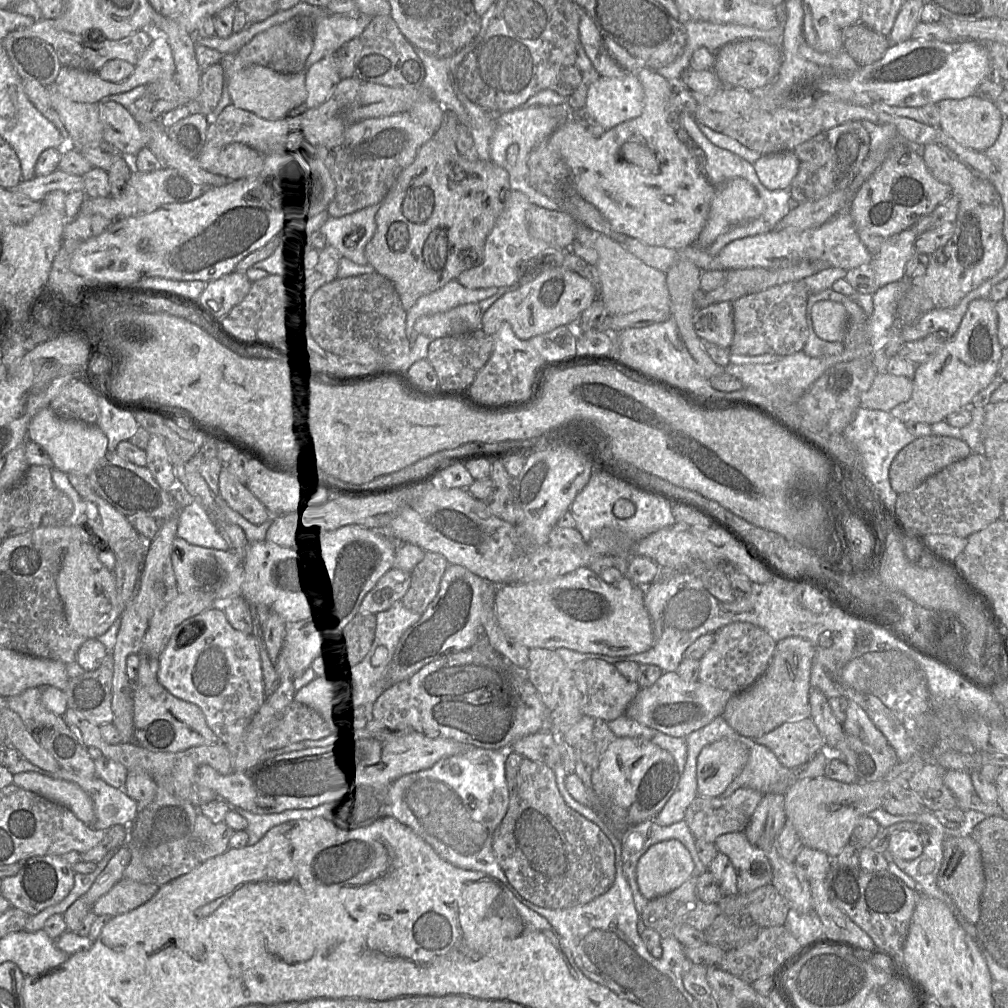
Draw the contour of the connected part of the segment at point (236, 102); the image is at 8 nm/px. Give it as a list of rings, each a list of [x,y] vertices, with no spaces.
[[[223,54],[220,65],[224,71],[231,104],[236,108],[255,114],[265,120],[279,120],[287,117],[288,113],[305,103],[307,99],[306,74],[280,74],[271,69],[250,65],[235,69],[235,54]]]

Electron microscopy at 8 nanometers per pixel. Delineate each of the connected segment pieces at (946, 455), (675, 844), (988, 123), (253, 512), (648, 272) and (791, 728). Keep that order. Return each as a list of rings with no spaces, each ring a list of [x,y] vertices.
[[[933,435],[918,437],[902,448],[893,459],[889,470],[891,486],[897,494],[908,492],[928,477],[971,454],[971,449],[967,443],[957,438]]]
[[[677,839],[658,842],[640,857],[636,879],[641,894],[652,900],[681,886],[694,875],[694,863],[686,847]]]
[[[973,95],[962,99],[944,99],[936,105],[940,112],[939,127],[961,145],[984,152],[999,137],[1005,117],[995,103]]]
[[[225,464],[219,473],[217,495],[252,524],[260,525],[270,517],[265,506],[229,472]]]
[[[594,232],[594,246],[598,253],[595,266],[600,278],[598,298],[604,302],[608,315],[626,314],[643,307],[670,310],[671,300],[664,272],[648,266],[602,233]]]
[[[809,716],[789,720],[753,740],[769,748],[788,769],[795,769],[825,746],[824,737]]]

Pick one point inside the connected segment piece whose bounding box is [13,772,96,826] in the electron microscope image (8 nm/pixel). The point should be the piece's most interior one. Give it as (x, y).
(71, 795)

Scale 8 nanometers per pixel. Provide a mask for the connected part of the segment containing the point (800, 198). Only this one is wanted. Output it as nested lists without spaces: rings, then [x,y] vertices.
[[[855,120],[829,129],[798,145],[794,153],[799,160],[799,169],[788,188],[792,203],[819,200],[847,188],[867,158],[870,144],[868,131],[861,121]]]

